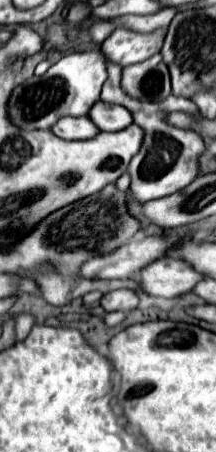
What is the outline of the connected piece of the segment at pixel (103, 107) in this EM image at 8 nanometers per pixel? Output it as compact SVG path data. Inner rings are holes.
M97 100L87 118L101 130L101 132L117 132L117 130L123 130L125 126L131 124L131 112L123 106L117 106L117 104L107 104L107 102L101 102Z

